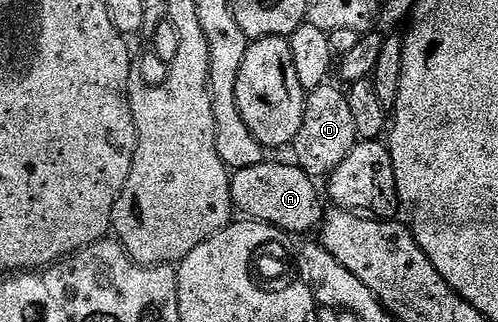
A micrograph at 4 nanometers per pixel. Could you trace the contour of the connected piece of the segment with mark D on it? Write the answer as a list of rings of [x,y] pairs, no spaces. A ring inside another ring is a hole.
[[[326,84],[308,91],[303,124],[291,144],[291,151],[293,150],[294,156],[297,157],[294,158],[296,165],[314,180],[321,180],[333,174],[335,168],[339,168],[339,164],[347,160],[347,152],[351,152],[351,148],[355,148],[359,141],[355,119],[351,116],[349,95],[340,85],[333,85]]]

